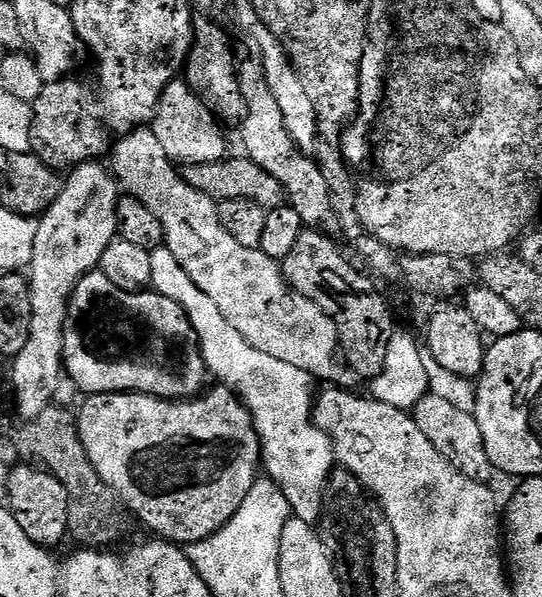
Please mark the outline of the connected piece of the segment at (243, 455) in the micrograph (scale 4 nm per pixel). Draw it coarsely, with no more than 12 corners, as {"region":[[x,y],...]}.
{"region":[[234,389],[94,393],[94,471],[157,538],[230,523],[262,469]]}

